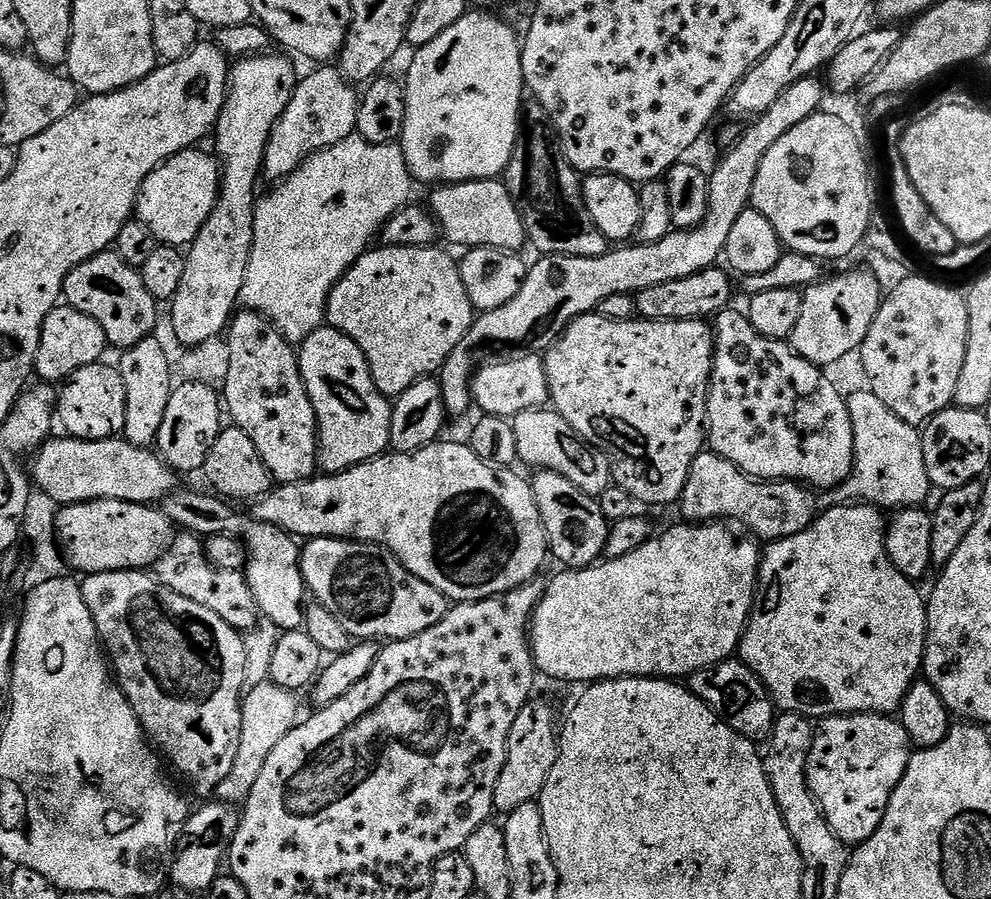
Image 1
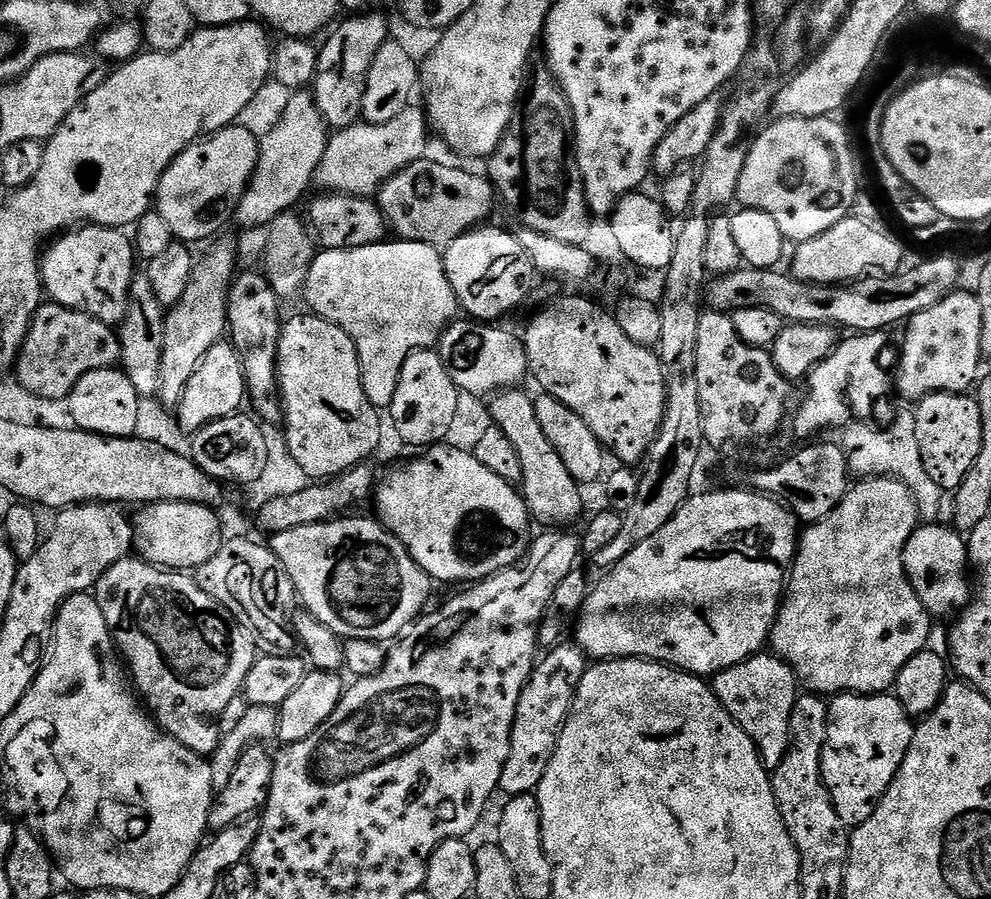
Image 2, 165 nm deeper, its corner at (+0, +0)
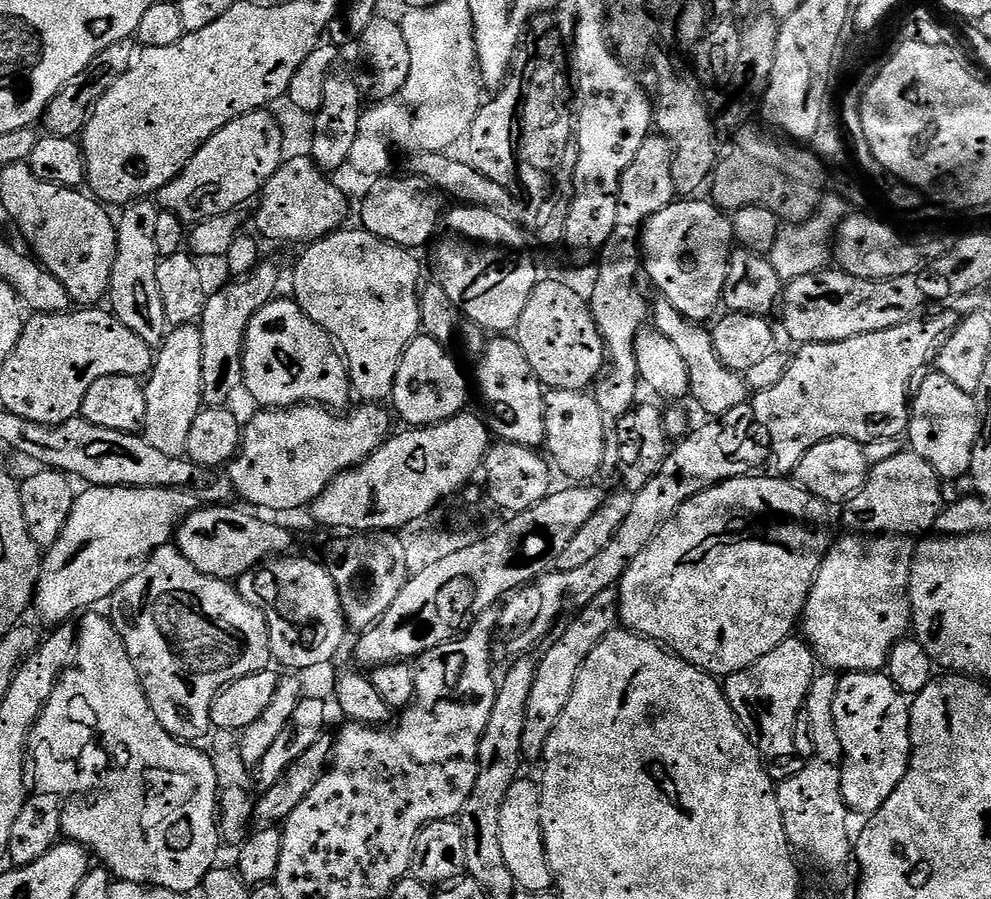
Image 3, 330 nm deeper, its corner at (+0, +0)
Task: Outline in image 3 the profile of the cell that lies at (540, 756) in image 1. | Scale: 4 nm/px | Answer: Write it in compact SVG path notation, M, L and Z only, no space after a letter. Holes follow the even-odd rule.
M616 588L602 590L602 594L594 594L585 608L575 613L577 616L564 628L564 633L544 652L544 657L536 660L536 677L534 686L530 686L530 702L526 702L526 726L522 726L522 757L525 761L539 761L544 755L544 747L558 726L558 718L562 718L562 710L566 710L566 702L570 702L570 694L574 694L574 682L578 682L580 667L590 658L594 646L602 642L602 638L617 627L620 618L620 593Z

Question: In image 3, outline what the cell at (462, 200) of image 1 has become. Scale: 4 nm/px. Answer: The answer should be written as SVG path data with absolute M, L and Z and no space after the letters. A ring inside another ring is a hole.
M385 174L369 183L372 185L369 186L368 193L365 194L364 201L360 204L361 221L359 220L359 223L364 231L386 242L396 244L399 248L417 250L416 248L422 247L428 239L431 241L437 235L442 224L442 213L445 211L443 202L445 201L441 193L433 188L432 183L425 176L392 175Z

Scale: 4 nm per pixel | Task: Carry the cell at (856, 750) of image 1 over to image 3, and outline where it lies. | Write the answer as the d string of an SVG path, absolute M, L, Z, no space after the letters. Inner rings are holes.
M883 671L849 672L840 676L838 694L834 694L834 722L836 733L840 739L842 763L840 766L840 785L842 798L849 813L861 812L867 818L876 812L894 794L898 782L908 769L908 759L912 757L910 742L910 704L903 692L894 686L894 682Z

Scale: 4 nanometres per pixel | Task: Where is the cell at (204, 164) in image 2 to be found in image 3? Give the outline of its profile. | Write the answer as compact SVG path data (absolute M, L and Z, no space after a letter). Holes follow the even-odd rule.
M271 111L247 112L234 118L222 130L218 130L190 158L190 162L158 194L158 204L163 211L172 212L185 226L201 224L215 216L236 212L239 204L255 201L268 179L279 170L286 159L284 153L284 132L280 124L271 116Z

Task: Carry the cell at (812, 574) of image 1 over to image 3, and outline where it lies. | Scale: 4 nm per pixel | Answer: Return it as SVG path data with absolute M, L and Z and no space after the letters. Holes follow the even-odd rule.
M901 450L898 454L894 454L894 458L886 458L886 462L878 462L871 465L868 473L868 481L855 492L851 500L843 505L845 536L837 544L835 541L829 547L827 554L824 555L824 561L820 563L820 569L814 578L812 589L804 603L804 614L802 617L802 628L804 624L803 639L807 640L808 645L812 647L812 652L816 656L817 661L825 669L837 674L881 671L887 665L890 650L899 640L903 640L909 635L912 627L912 603L908 597L908 583L910 582L910 574L912 573L912 557L916 554L918 541L935 525L936 518L942 511L940 487L942 487L942 481L937 476L936 471L930 466L930 462L926 462L926 458L922 458L917 452L911 450Z

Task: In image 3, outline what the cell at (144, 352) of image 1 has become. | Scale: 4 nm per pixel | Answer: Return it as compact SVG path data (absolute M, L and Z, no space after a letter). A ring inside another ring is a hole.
M151 199L135 200L119 209L116 220L116 257L112 271L110 289L111 311L142 342L159 346L170 325L162 310L162 294L158 291L158 266L162 257L158 254L158 245L154 243L154 230L161 209Z

